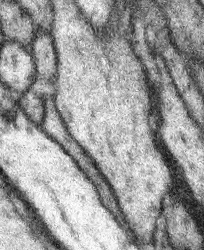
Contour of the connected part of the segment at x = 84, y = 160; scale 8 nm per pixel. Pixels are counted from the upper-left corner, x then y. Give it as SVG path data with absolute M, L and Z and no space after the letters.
M43 98L43 108L45 108L45 116L43 116L43 120L41 120L41 132L45 134L45 136L49 136L53 142L57 142L75 162L77 162L77 166L81 168L81 172L95 184L95 190L99 192L99 198L101 198L101 204L109 210L109 212L113 212L113 216L119 220L119 224L123 226L123 228L127 228L127 224L125 224L125 218L123 218L123 214L121 214L121 210L117 208L117 202L115 202L115 196L113 196L113 192L111 192L111 188L109 188L109 184L107 184L107 180L99 174L99 170L97 170L97 166L93 164L93 160L81 150L81 146L77 144L77 142L73 142L71 140L71 136L67 134L67 130L65 130L65 122L61 120L61 116L59 116L59 112L55 110L55 100L53 98Z

